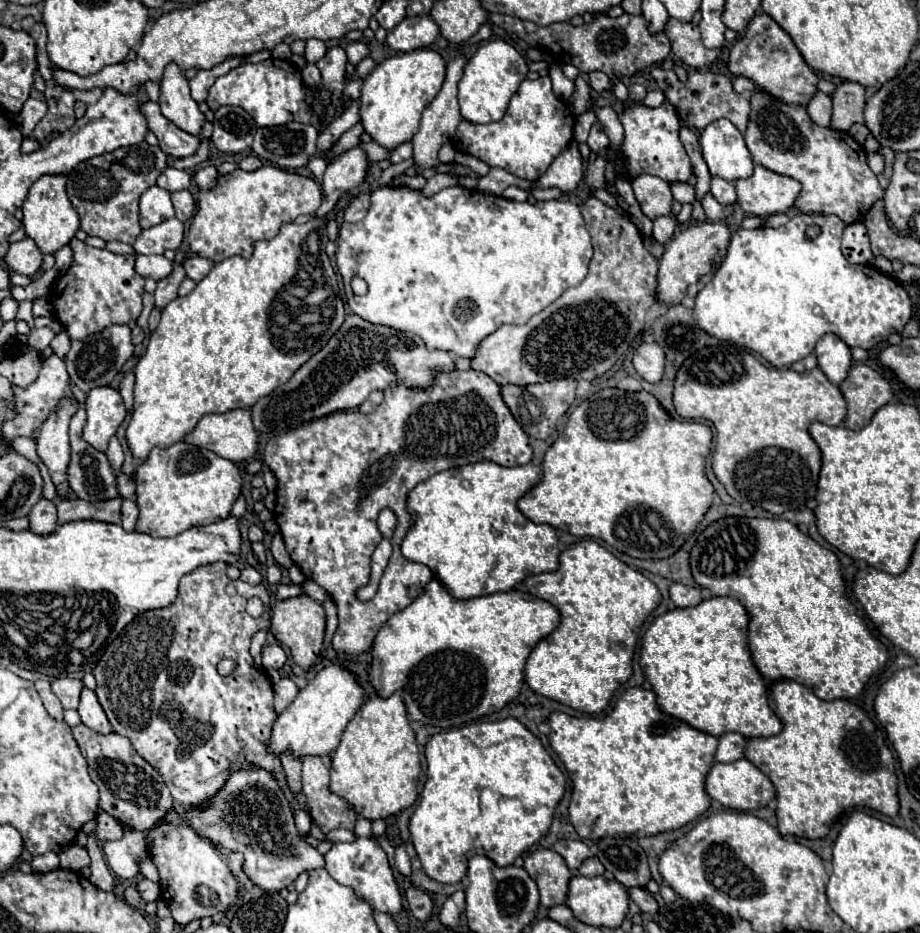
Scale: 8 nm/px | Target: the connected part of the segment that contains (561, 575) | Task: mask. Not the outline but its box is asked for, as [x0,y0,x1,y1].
[524,540,662,714]

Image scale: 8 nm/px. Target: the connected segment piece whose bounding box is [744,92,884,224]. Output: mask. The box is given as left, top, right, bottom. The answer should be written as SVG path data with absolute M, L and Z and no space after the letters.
M754 92L750 98L752 112L750 112L750 122L746 130L746 146L754 158L756 164L776 172L790 176L802 184L802 192L796 200L796 208L806 214L834 214L838 216L844 224L852 224L864 218L864 214L870 210L870 206L884 196L884 190L878 184L876 174L868 168L866 164L866 152L864 148L848 134L848 132L836 132L832 128L818 126L810 120L806 108L802 106L792 106L784 104L764 92Z

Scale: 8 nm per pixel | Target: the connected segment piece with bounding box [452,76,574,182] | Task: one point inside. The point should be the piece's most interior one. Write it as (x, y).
(536, 127)

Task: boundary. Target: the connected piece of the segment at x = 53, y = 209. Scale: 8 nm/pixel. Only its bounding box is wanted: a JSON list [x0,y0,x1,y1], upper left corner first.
[22,174,80,254]

